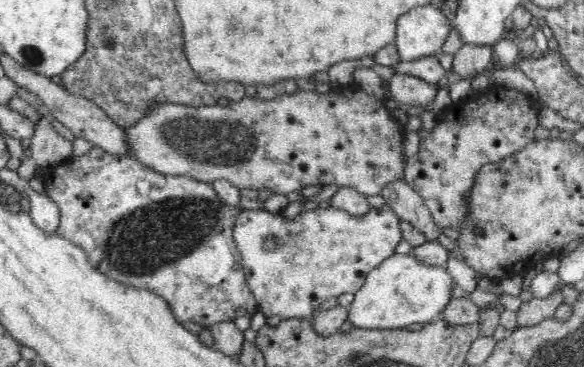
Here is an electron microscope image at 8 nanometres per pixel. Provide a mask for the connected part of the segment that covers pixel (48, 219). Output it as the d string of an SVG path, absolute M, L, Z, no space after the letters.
M17 181L17 189L25 191L25 195L29 198L31 208L29 209L29 218L39 227L41 232L55 233L59 229L59 217L61 212L55 205L55 202L44 193L36 192L31 186L27 187L25 181Z

